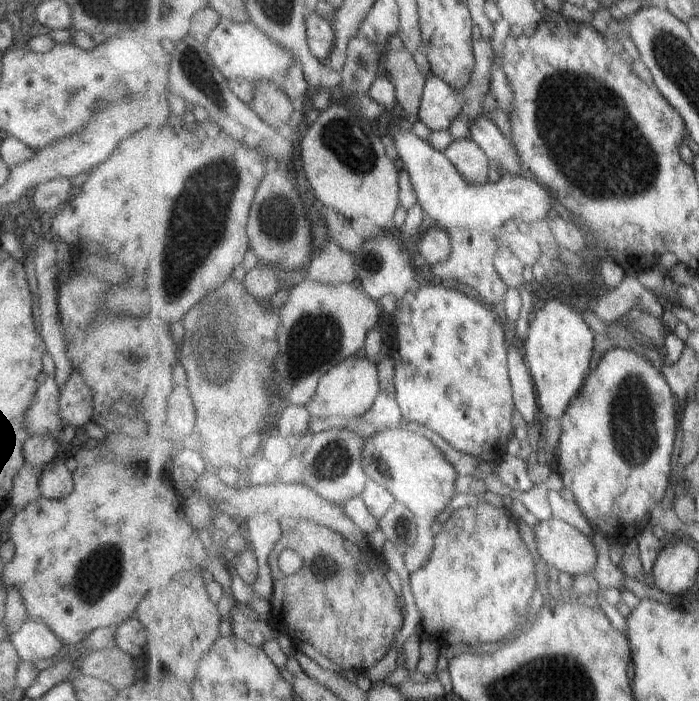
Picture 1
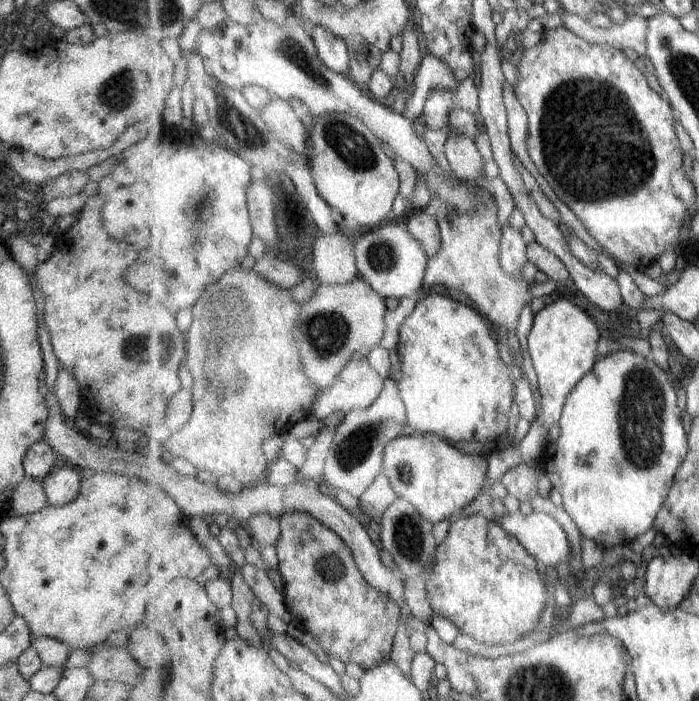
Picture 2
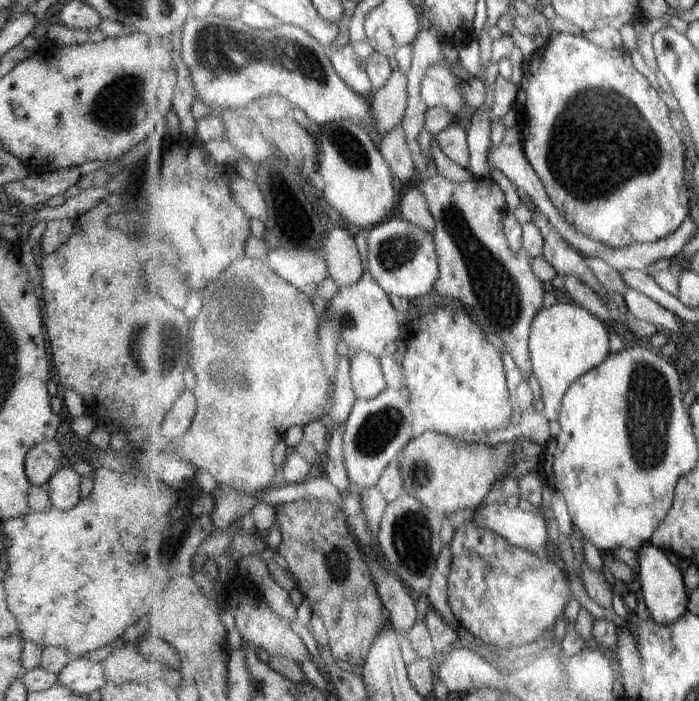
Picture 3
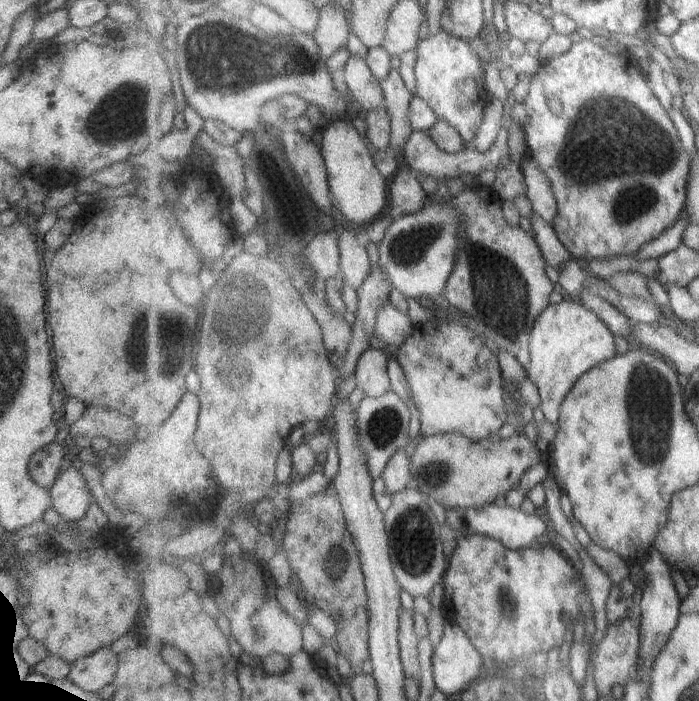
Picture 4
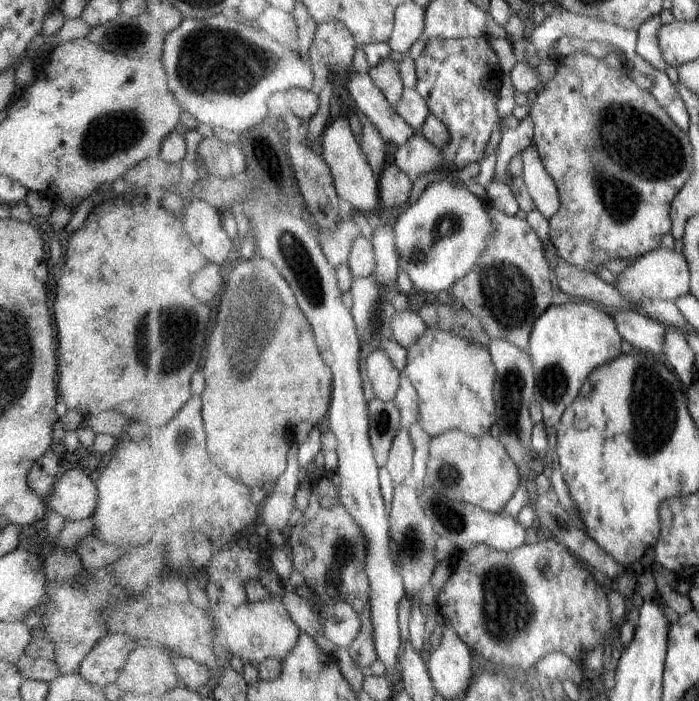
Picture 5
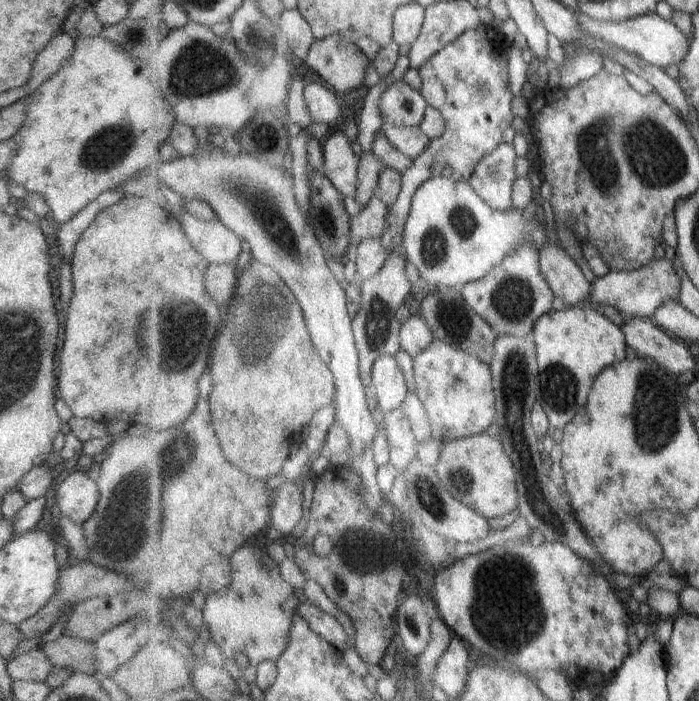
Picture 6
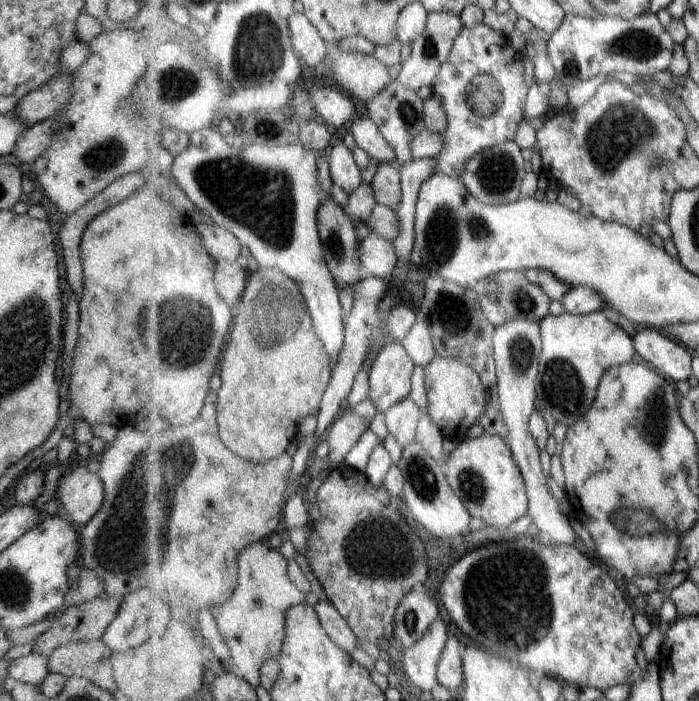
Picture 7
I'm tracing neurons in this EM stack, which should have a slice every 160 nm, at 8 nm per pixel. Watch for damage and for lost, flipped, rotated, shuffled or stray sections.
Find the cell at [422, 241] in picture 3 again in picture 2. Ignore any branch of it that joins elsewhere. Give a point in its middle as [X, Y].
[395, 263]

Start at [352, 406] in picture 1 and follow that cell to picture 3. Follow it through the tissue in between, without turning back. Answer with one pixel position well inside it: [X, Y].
[369, 382]

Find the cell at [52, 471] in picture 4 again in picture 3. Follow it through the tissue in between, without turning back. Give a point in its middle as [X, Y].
[41, 462]

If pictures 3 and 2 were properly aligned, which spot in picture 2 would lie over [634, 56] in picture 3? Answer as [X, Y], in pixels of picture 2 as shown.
[634, 56]

